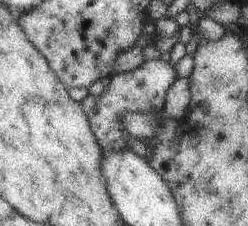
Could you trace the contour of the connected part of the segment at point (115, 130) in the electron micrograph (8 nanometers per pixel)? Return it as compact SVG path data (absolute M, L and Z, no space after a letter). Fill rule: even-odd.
M150 59L138 70L115 73L110 78L108 90L104 94L98 96L87 95L81 101L104 152L118 152L118 150L128 150L130 148L130 144L128 144L129 132L122 124L122 114L162 110L166 106L166 94L168 94L170 86L174 84L177 78L176 68L170 60Z

